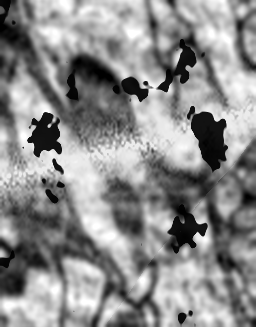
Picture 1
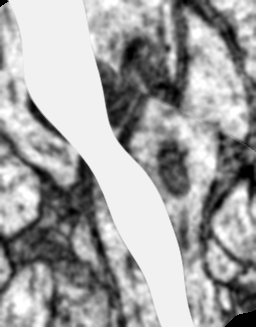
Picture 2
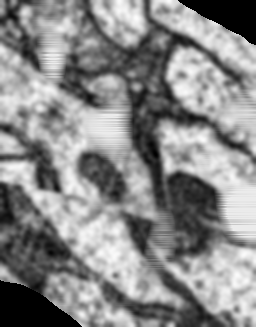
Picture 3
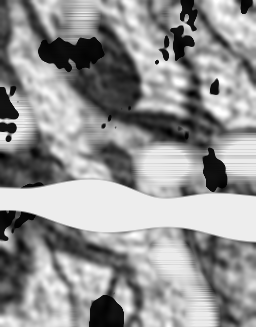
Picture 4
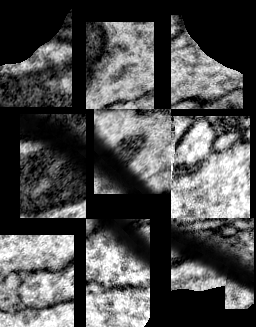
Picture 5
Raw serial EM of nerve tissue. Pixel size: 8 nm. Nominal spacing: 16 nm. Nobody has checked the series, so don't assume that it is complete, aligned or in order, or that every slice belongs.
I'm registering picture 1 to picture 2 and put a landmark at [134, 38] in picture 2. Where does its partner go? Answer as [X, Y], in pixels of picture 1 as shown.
[84, 51]

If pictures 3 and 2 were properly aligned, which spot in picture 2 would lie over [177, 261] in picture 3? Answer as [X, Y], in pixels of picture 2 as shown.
[162, 40]

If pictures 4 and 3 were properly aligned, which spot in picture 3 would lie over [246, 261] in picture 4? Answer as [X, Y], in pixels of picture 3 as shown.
[84, 36]

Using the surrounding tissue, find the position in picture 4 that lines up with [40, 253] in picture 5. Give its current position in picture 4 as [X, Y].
[153, 40]

